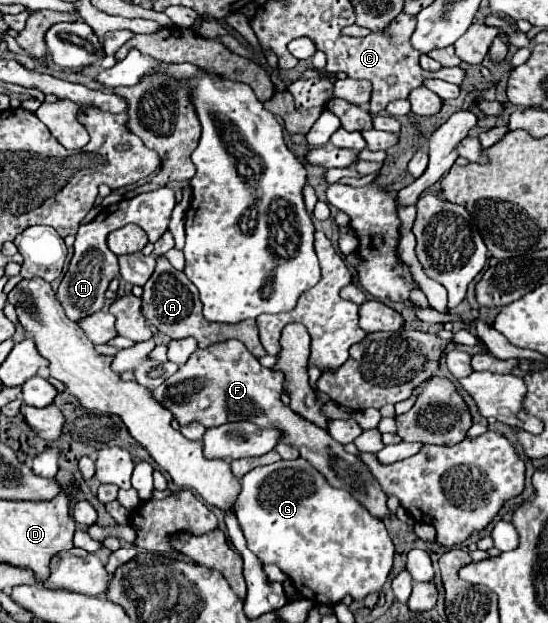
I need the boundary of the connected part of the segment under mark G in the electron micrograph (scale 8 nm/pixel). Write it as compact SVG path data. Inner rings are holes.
M301 457L249 471L241 479L241 491L233 509L245 535L247 549L253 551L261 563L277 565L293 581L297 593L313 603L337 605L345 595L351 595L353 601L363 601L369 593L381 591L387 581L395 547L385 523L363 509L351 493L331 487L327 479Z

